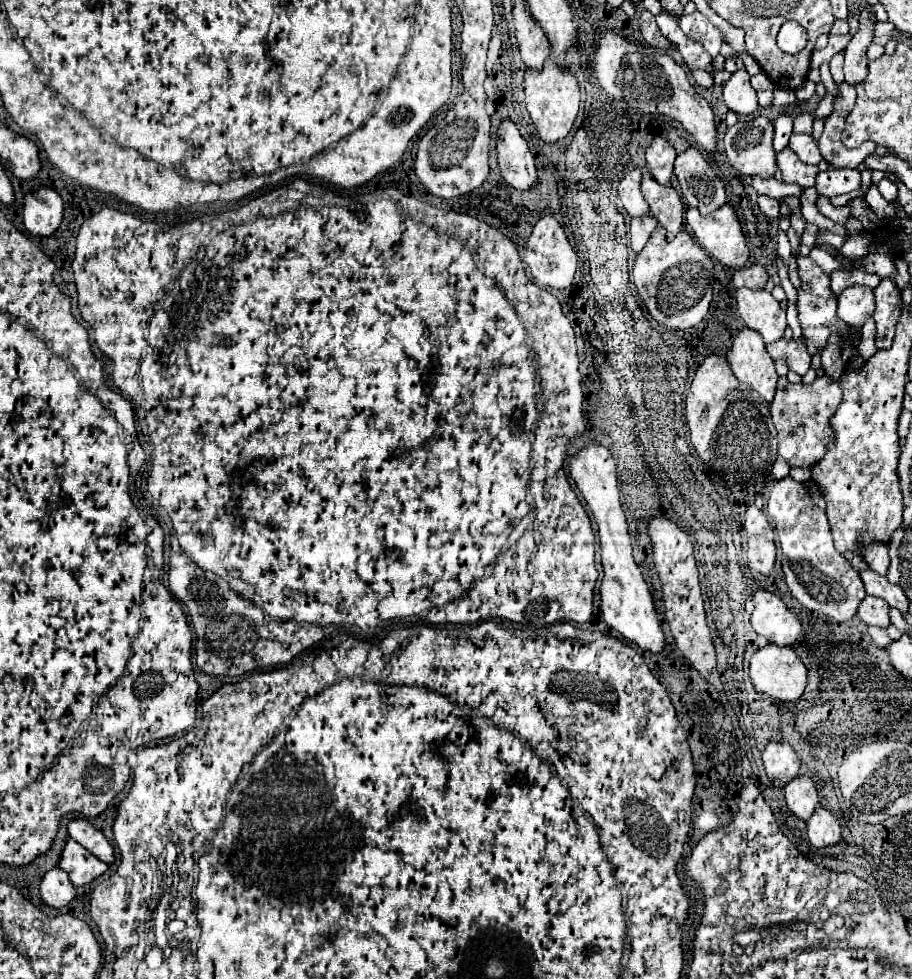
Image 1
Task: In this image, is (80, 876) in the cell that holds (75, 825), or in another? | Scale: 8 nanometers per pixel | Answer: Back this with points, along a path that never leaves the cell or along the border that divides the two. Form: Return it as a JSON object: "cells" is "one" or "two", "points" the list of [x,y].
{"cells":"two","points":[[69,837],[78,842],[80,846],[83,846],[98,860],[109,865]]}

